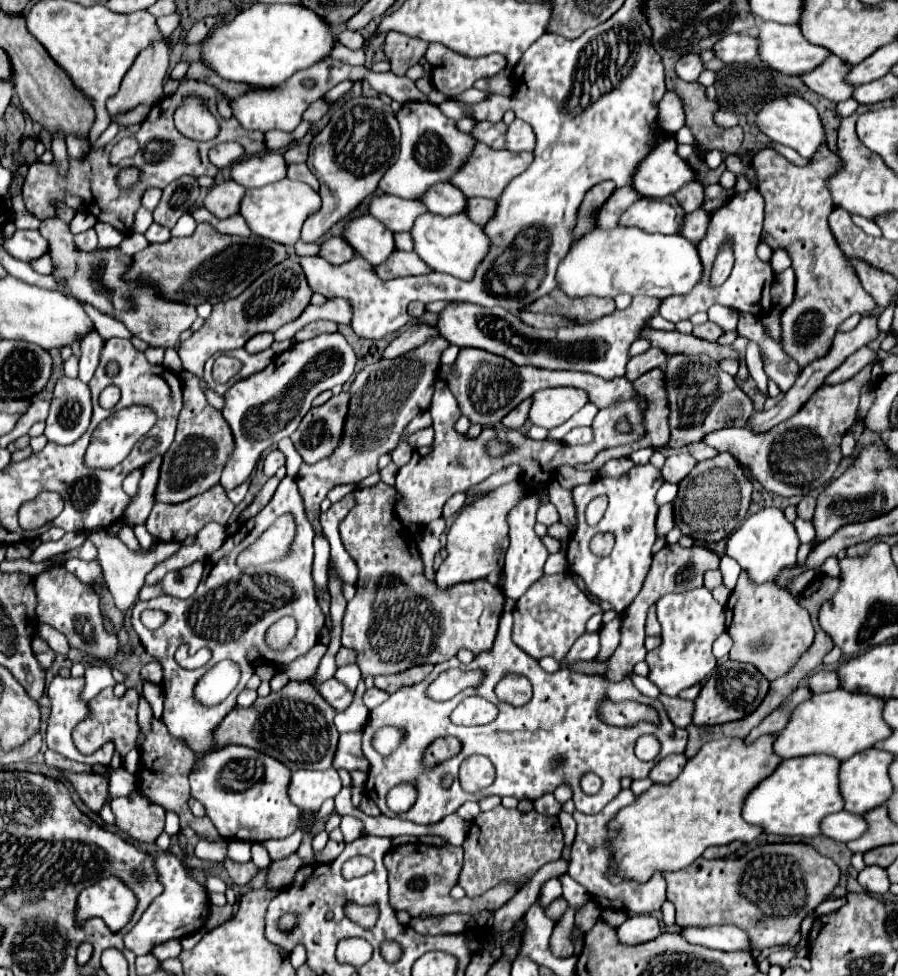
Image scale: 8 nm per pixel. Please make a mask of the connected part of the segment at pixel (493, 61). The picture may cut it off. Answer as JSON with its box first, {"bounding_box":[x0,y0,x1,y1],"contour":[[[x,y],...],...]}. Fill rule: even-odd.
{"bounding_box":[425,44,507,98],"contour":[[[429,44],[425,52],[431,64],[431,82],[435,90],[443,92],[447,98],[455,98],[469,90],[479,78],[487,78],[505,68],[507,60],[501,54],[489,54],[481,58],[461,56],[443,44]]]}

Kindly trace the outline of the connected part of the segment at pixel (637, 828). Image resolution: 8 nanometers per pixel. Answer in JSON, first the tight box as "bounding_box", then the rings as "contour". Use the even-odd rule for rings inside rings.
{"bounding_box":[607,734,779,884],"contour":[[[771,734],[757,738],[753,744],[743,744],[743,740],[733,740],[733,738],[721,738],[721,740],[713,740],[713,742],[703,744],[701,750],[685,764],[683,772],[677,776],[675,782],[669,782],[669,784],[653,784],[649,790],[645,790],[643,794],[639,794],[639,796],[635,798],[633,804],[621,808],[621,810],[617,812],[617,816],[607,824],[607,830],[611,830],[611,832],[615,830],[615,832],[617,832],[617,836],[611,838],[611,840],[607,842],[609,858],[611,858],[611,862],[609,862],[609,880],[611,880],[613,884],[619,884],[619,882],[625,882],[625,880],[629,878],[631,882],[641,884],[641,882],[647,882],[655,872],[667,872],[667,870],[681,870],[681,868],[687,868],[687,866],[693,864],[693,862],[705,852],[705,848],[709,848],[709,846],[721,846],[721,844],[733,842],[733,840],[751,842],[751,840],[759,838],[763,830],[759,830],[759,826],[751,826],[751,824],[747,824],[747,822],[743,820],[743,816],[741,816],[741,806],[743,806],[743,800],[747,798],[747,794],[749,794],[763,778],[771,776],[771,772],[777,768],[777,764],[779,764],[779,758],[777,758],[775,752],[773,752],[773,736],[771,736]]]}

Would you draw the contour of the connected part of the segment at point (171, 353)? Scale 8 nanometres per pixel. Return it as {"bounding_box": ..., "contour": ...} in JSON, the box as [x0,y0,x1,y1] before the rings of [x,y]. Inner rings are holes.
{"bounding_box":[163,348,182,374],"contour":[[[175,348],[165,350],[165,362],[163,362],[163,366],[167,366],[170,371],[176,374],[182,372],[182,363]]]}

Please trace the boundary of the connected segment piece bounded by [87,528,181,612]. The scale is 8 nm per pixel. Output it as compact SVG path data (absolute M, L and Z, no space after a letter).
M99 528L99 532L89 532L87 538L95 544L95 548L97 548L97 552L99 552L97 562L99 562L101 568L103 568L105 582L107 582L107 586L109 586L109 592L113 594L115 604L117 604L117 608L119 608L121 612L127 612L127 610L131 608L131 604L137 600L137 594L139 594L139 590L143 588L143 584L145 584L145 576L153 570L153 566L155 566L157 562L169 558L173 552L177 552L177 550L181 548L181 546L175 544L175 542L159 542L157 548L155 548L151 554L141 556L141 554L133 554L119 538L109 536L107 530L101 530L101 528Z

